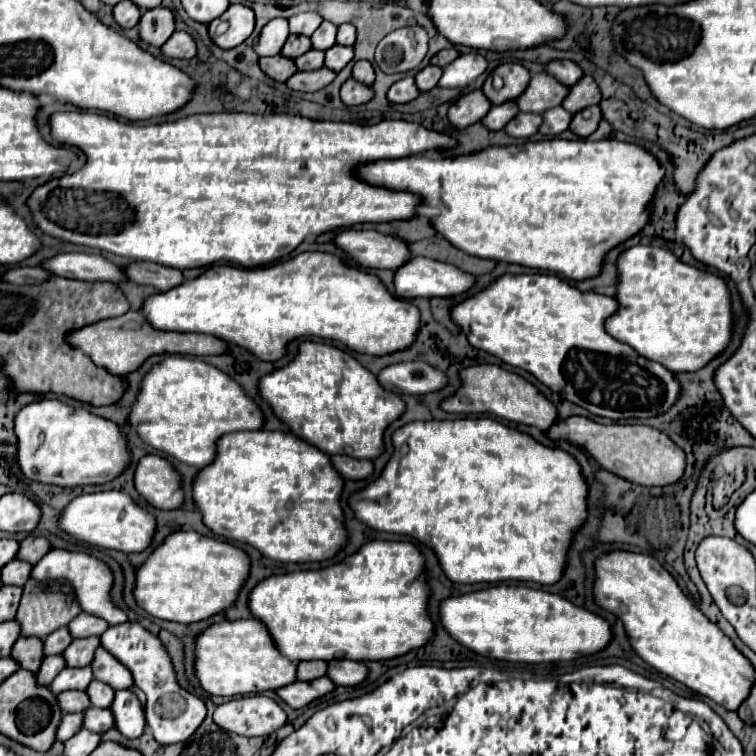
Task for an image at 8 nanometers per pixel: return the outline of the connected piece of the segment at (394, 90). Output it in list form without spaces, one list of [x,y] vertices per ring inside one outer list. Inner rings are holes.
[[[406,76],[406,78],[398,80],[396,84],[392,84],[386,96],[388,96],[390,102],[404,104],[404,102],[414,100],[418,94],[420,94],[420,92],[418,92],[418,88],[416,88],[416,84],[414,84],[414,78],[412,78],[412,76]]]

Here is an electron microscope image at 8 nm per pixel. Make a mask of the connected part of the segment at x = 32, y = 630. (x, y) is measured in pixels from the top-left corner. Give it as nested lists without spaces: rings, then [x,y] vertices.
[[[28,580],[24,586],[24,594],[20,600],[20,608],[16,614],[16,622],[20,624],[20,636],[38,636],[44,640],[50,632],[66,626],[74,616],[78,616],[82,610],[76,604],[72,590],[66,584],[36,584],[34,580]]]

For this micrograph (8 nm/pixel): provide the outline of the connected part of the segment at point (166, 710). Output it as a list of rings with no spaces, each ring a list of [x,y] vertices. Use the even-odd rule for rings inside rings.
[[[124,622],[118,626],[110,626],[100,636],[100,642],[120,664],[124,664],[130,670],[134,684],[146,694],[148,698],[148,722],[146,724],[154,740],[158,744],[176,744],[176,742],[190,738],[194,730],[202,724],[206,716],[206,706],[200,698],[196,698],[194,694],[188,694],[184,688],[178,686],[170,658],[162,642],[136,622]]]

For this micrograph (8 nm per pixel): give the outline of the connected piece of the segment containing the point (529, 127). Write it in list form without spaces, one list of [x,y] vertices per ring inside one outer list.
[[[518,112],[518,116],[514,116],[514,120],[510,120],[510,124],[506,124],[504,132],[514,138],[528,138],[538,132],[540,124],[542,124],[542,114]]]

